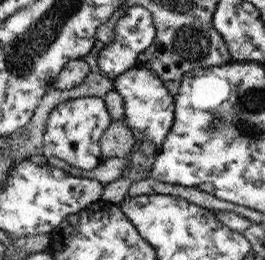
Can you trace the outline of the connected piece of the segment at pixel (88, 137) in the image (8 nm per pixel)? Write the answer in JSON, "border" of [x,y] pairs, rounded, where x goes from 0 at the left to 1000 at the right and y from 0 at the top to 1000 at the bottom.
{"border":[[[298,373],[215,404],[181,446],[162,512],[166,573],[204,604],[294,650],[362,650],[389,619],[377,538],[426,458],[404,435],[389,373]]]}

